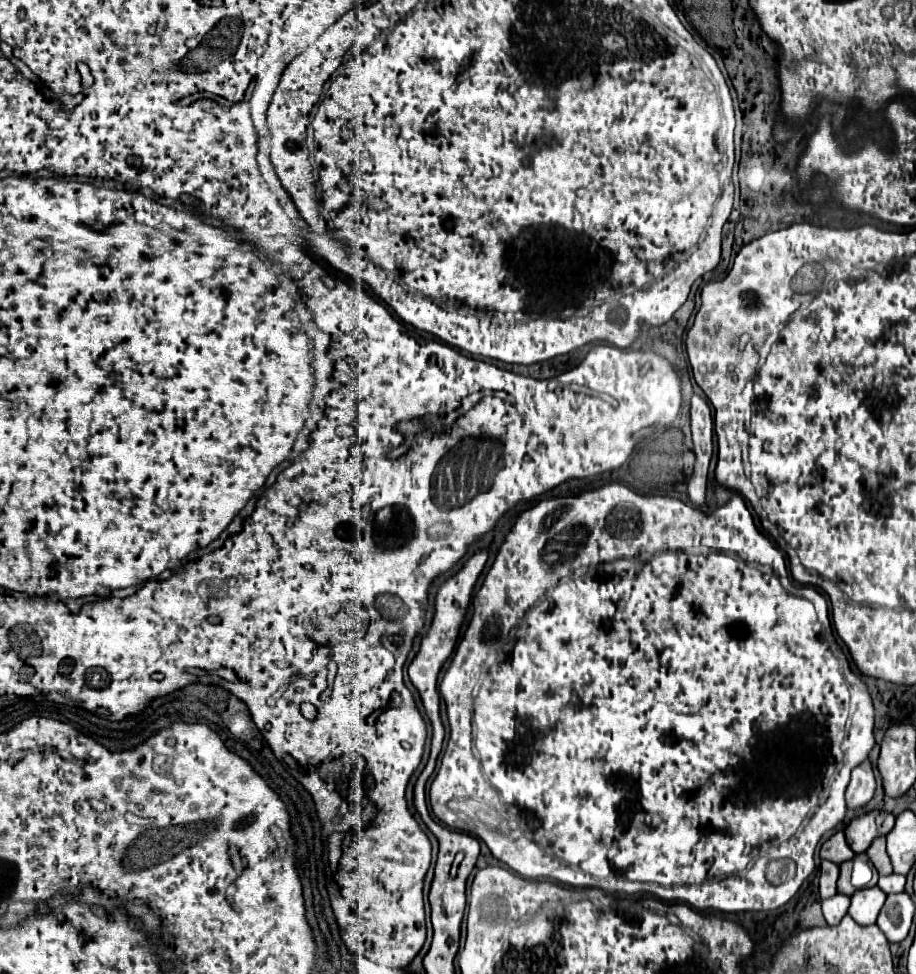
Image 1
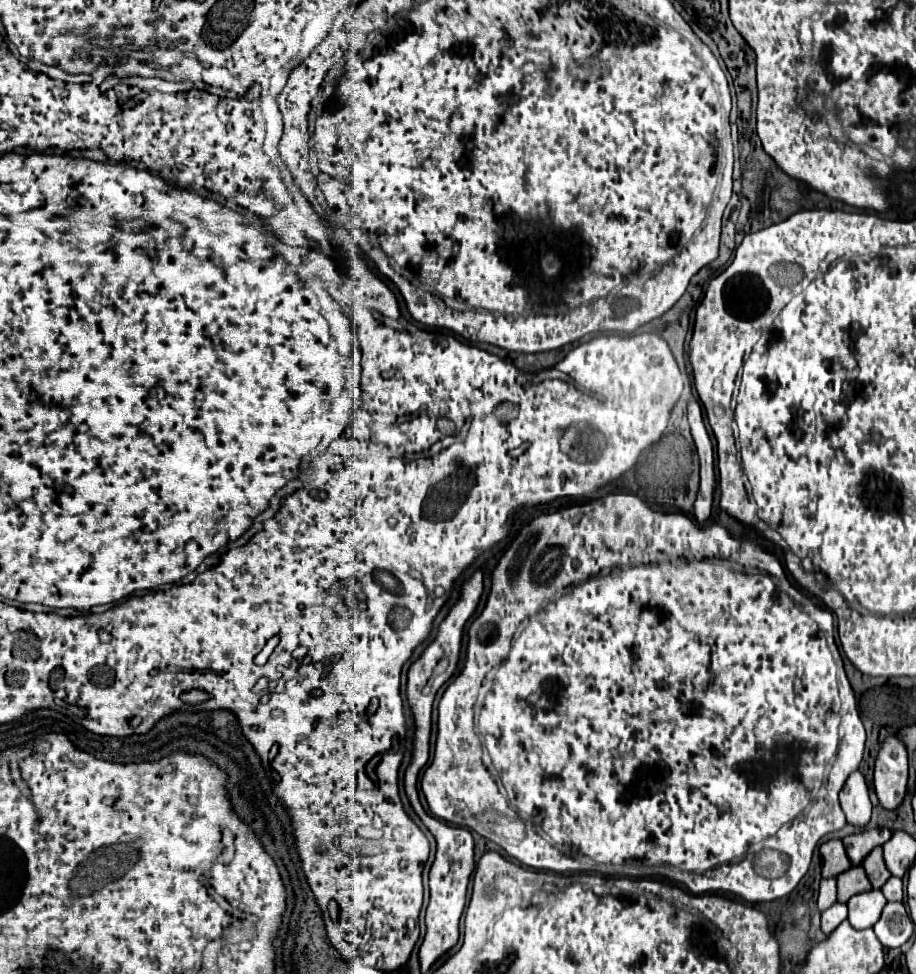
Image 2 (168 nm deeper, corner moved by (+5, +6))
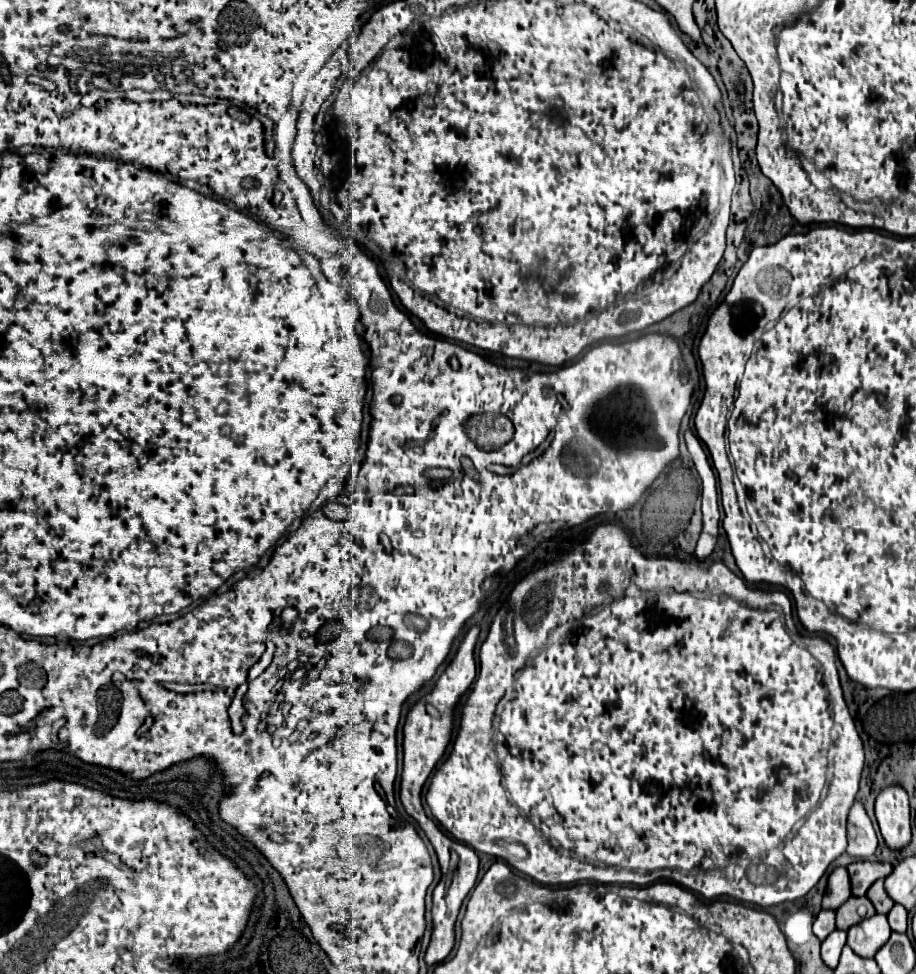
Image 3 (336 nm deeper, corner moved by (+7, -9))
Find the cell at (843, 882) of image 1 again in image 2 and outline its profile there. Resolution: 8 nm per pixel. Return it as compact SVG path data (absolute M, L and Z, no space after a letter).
M852 867L850 871L842 873L842 877L838 877L838 901L840 903L848 903L852 895L858 895L870 889L872 885L860 867Z

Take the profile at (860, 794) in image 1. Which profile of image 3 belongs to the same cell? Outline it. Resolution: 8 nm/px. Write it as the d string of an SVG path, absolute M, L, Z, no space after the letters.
M854 802L848 814L848 824L854 828L848 828L848 848L846 854L866 860L874 854L878 840L876 840L876 832L872 828L872 820L868 818L862 802Z

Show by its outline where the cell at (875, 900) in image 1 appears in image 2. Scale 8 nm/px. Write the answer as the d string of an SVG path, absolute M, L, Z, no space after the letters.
M872 889L870 893L854 895L848 901L848 921L850 921L850 925L854 929L872 927L880 919L884 905L886 905L886 897L876 889Z

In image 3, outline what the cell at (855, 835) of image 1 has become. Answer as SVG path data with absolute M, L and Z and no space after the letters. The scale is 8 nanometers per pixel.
M868 860L852 862L848 866L848 874L850 874L850 882L852 882L852 894L864 896L874 880L886 878L890 872L892 872L892 864L888 864L888 862L868 862Z

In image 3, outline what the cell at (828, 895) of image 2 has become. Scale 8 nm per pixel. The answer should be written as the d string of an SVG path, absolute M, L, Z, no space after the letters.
M820 910L818 918L814 920L814 934L820 940L824 940L834 928L836 928L836 924L834 924L834 912L832 910Z

